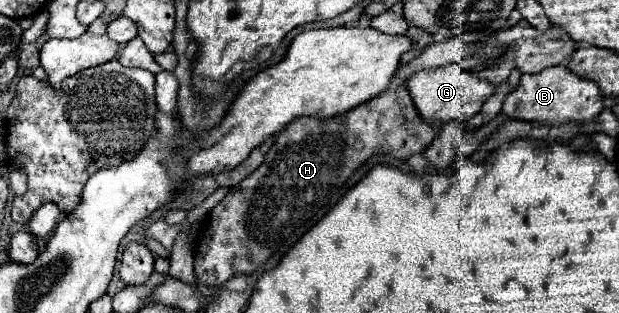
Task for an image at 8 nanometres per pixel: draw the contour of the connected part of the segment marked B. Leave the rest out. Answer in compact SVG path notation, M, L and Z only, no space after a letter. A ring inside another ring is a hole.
M553 66L539 74L523 74L519 86L505 98L503 112L517 120L537 120L537 122L585 122L595 118L603 110L603 96L599 88L589 78L579 78L571 74L565 66Z

